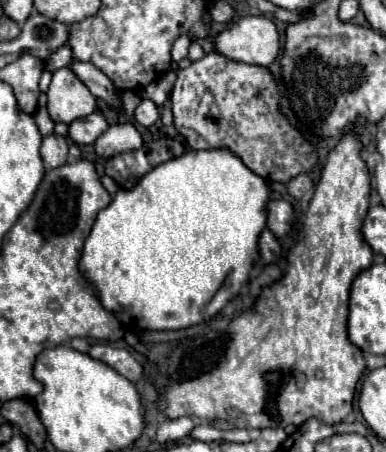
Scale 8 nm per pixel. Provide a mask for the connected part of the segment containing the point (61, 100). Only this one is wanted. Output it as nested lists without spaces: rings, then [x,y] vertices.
[[[70,67],[54,71],[46,95],[48,95],[48,113],[54,123],[58,121],[72,123],[96,111],[96,97],[70,71]]]

